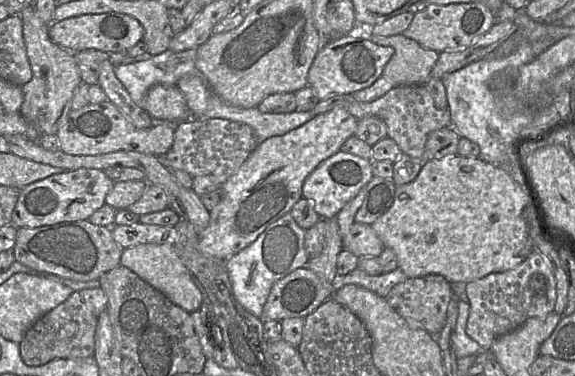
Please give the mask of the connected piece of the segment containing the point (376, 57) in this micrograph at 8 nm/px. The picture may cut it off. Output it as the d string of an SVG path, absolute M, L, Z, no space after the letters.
M351 32L329 42L324 42L308 73L308 85L320 100L335 94L354 94L369 87L381 75L394 54L390 46L377 45L363 32Z

